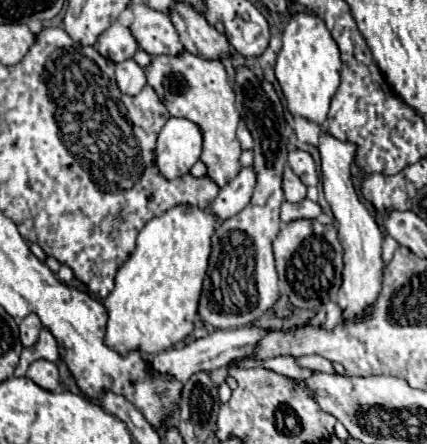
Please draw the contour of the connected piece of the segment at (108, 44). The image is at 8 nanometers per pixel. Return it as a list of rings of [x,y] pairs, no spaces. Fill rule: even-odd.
[[[116,21],[114,25],[110,25],[110,29],[106,29],[100,35],[98,51],[102,53],[102,57],[114,63],[120,63],[130,59],[138,51],[138,43],[134,41],[134,35],[130,33],[130,29]]]

